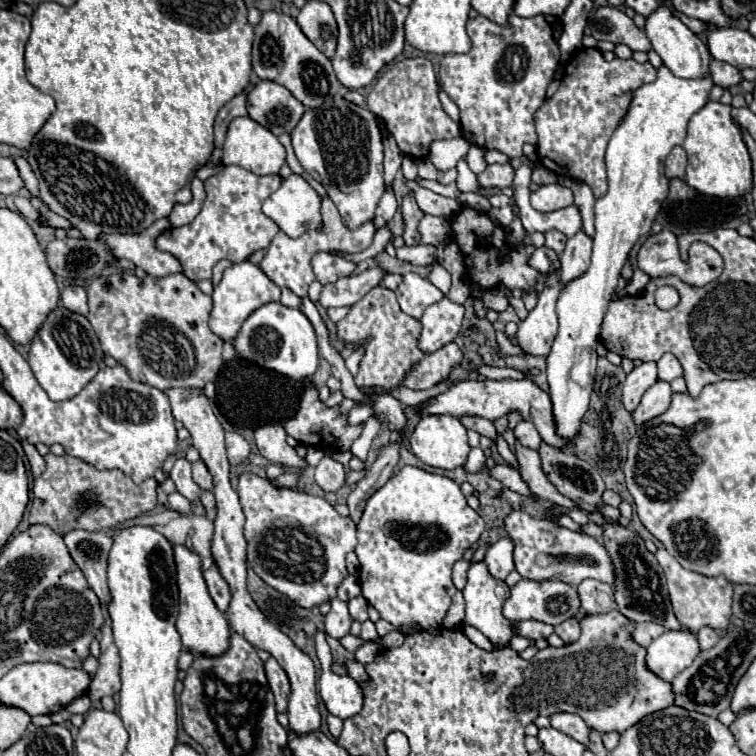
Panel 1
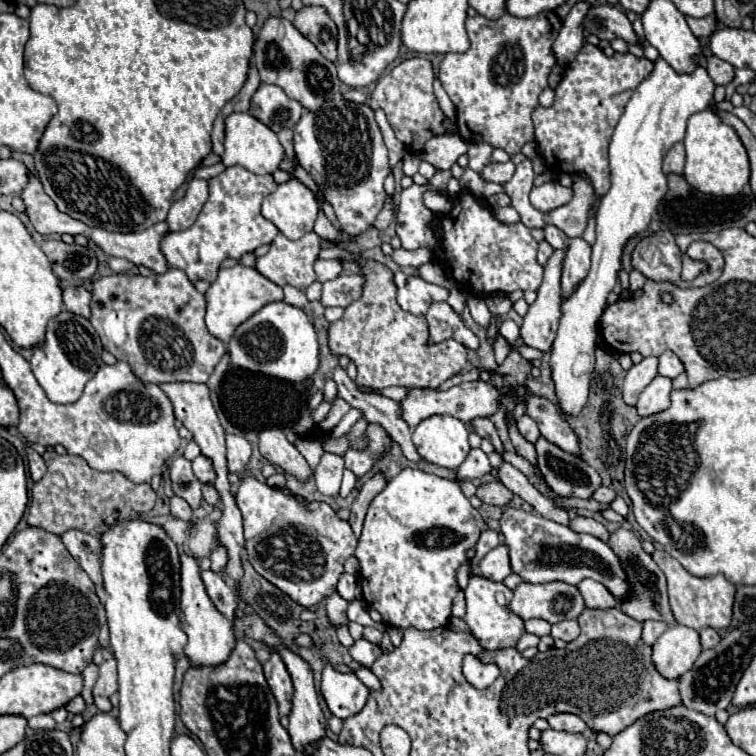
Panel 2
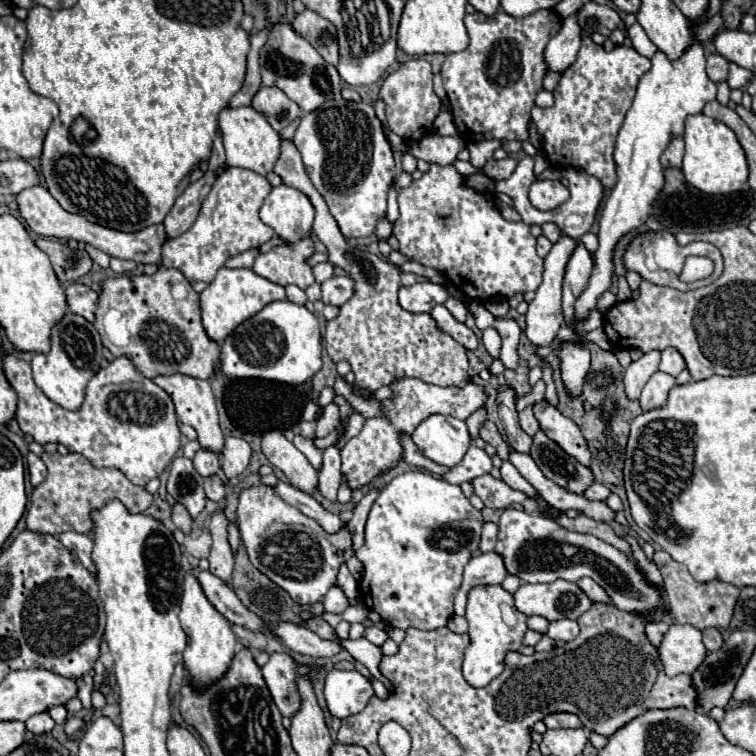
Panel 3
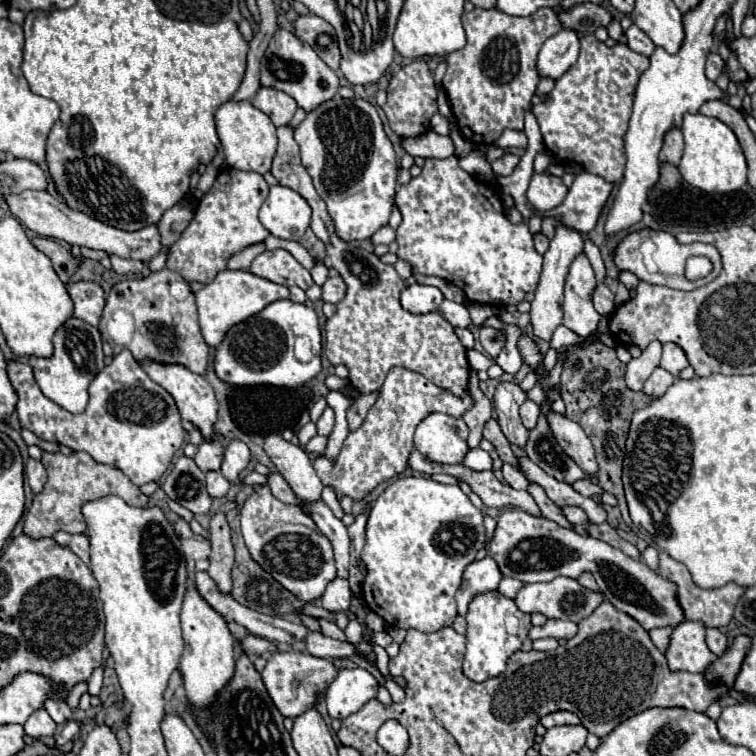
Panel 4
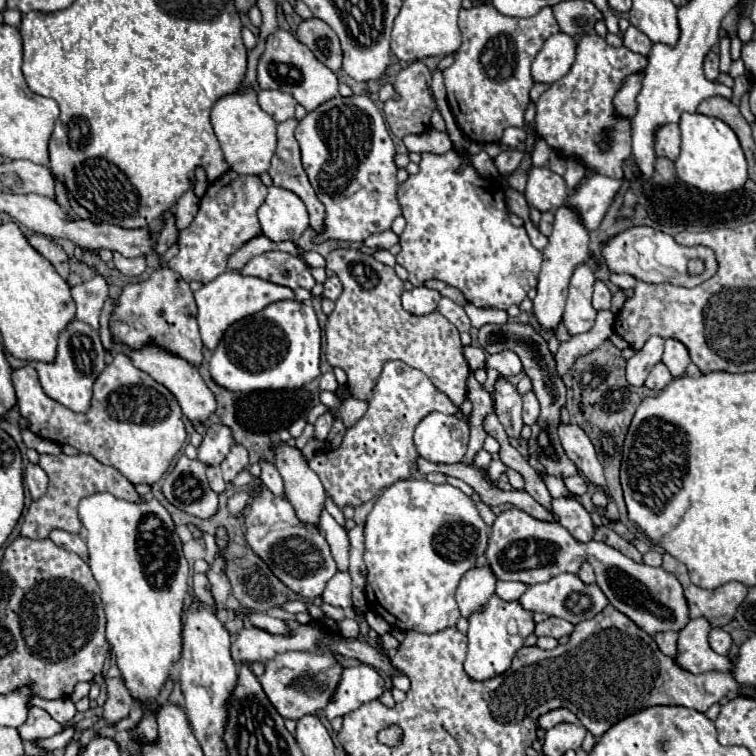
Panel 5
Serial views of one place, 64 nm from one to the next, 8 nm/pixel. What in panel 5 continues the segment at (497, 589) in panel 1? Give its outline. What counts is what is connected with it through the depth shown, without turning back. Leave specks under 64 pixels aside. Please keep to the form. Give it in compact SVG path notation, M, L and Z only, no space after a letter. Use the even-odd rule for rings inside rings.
M496 594L490 596L488 604L468 618L468 656L464 660L464 670L472 680L488 680L510 668L512 656L522 648L526 636L534 630L532 612L524 610L518 602L506 602Z

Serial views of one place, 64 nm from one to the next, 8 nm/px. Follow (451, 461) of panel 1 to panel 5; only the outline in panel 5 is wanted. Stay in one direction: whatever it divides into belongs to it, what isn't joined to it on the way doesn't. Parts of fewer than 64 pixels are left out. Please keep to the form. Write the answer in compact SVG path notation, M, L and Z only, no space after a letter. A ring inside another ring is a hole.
M442 412L428 414L414 432L414 444L422 458L440 464L456 464L466 454L468 424Z

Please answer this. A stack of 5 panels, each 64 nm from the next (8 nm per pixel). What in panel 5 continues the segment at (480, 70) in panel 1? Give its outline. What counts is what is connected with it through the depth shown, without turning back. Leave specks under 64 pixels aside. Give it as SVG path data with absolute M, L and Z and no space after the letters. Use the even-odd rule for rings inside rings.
M480 4L470 10L460 10L458 24L462 30L462 46L456 52L454 64L444 70L450 110L470 142L500 142L502 128L524 126L524 110L534 86L530 66L544 40L560 32L558 22L554 20L552 8L542 8L530 18L510 18L500 14L492 4Z

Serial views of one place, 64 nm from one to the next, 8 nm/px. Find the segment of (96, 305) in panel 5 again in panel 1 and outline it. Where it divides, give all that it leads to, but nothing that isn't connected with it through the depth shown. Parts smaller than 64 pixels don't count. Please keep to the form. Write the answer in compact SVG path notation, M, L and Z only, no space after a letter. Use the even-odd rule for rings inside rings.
M66 286L60 294L62 306L76 314L88 314L88 304L86 304L86 290L82 286Z

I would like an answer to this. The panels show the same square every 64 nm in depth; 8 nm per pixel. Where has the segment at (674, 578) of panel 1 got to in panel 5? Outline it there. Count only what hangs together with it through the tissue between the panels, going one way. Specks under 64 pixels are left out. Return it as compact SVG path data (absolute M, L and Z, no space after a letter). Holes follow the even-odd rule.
M664 554L662 568L680 580L688 608L690 608L690 618L704 616L712 626L720 626L720 628L726 626L734 618L738 604L748 594L748 586L740 582L728 582L714 590L704 590L694 586L690 582L686 566L676 558L672 558L670 554Z

